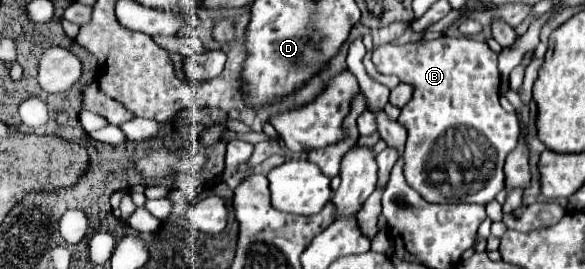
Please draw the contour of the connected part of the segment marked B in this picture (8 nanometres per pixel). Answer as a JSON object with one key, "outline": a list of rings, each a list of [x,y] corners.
{"outline":[[[441,36],[431,42],[411,42],[405,46],[383,44],[371,56],[381,74],[395,74],[401,82],[413,84],[413,96],[401,110],[397,122],[407,130],[405,146],[405,180],[427,202],[475,202],[487,204],[503,190],[503,160],[515,148],[519,138],[519,122],[515,114],[507,114],[499,104],[499,70],[497,54],[487,42],[459,36]]]}

